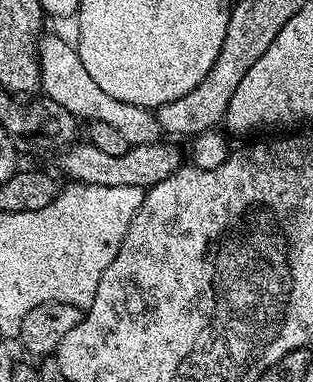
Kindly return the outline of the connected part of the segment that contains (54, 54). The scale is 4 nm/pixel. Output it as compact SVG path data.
M43 35L38 42L38 65L42 79L41 91L45 99L64 106L79 121L95 124L104 122L114 127L130 145L157 144L163 139L164 133L158 117L151 109L136 106L132 102L120 102L120 98L112 98L112 94L104 94L96 81L84 70L80 62L80 54L73 43L61 40L58 36Z

